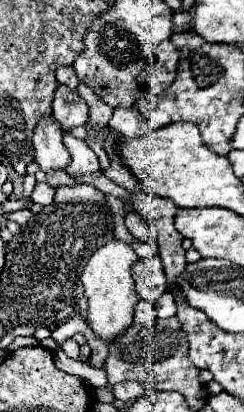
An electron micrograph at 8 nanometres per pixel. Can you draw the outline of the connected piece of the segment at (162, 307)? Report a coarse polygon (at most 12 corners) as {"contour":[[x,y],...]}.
{"contour":[[170,292],[154,302],[158,318],[176,314],[176,302]]}

